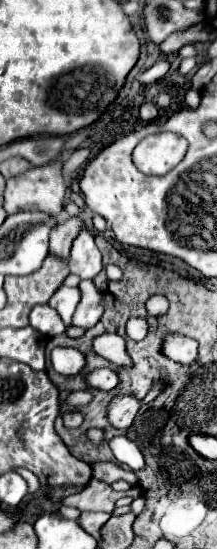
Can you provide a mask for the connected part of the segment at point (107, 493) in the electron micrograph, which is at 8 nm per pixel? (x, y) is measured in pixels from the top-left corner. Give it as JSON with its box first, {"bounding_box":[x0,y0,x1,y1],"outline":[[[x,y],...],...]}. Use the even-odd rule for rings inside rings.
{"bounding_box":[61,478,142,512],"outline":[[[91,478],[89,484],[77,492],[71,494],[67,498],[63,498],[61,502],[65,506],[75,506],[81,512],[113,512],[115,508],[115,500],[129,496],[131,498],[138,498],[142,496],[142,489],[138,486],[132,487],[127,492],[115,492],[109,484],[105,484],[103,480],[95,480]]]}

